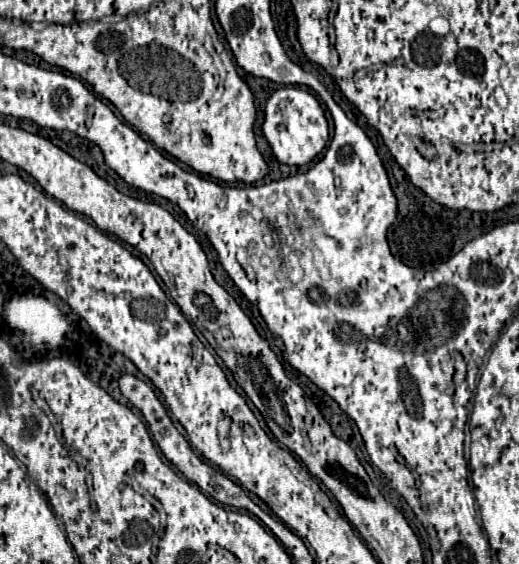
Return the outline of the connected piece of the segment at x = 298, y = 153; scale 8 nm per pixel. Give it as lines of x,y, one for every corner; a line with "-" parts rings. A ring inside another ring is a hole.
280,87
264,107
264,137
268,139
274,157
284,165
308,165
328,143
328,123
318,99
302,87

